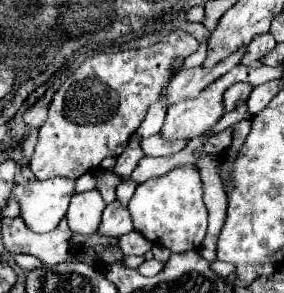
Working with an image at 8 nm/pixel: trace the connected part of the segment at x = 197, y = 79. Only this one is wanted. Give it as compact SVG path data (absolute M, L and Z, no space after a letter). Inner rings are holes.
M247 45L239 47L239 51L235 51L235 55L229 55L227 59L219 61L213 69L203 69L203 67L193 67L193 69L185 69L179 71L173 81L169 83L169 105L185 99L185 97L193 97L199 95L199 91L203 91L203 87L207 87L211 81L215 81L219 75L225 75L227 71L231 71L231 67L239 65L239 59L243 59L243 55L247 53Z

